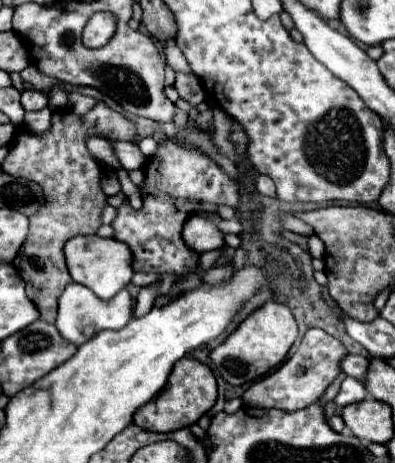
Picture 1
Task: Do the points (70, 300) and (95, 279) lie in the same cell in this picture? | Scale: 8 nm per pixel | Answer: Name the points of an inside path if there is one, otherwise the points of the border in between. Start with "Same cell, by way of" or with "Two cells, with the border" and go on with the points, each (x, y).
Two cells, with the border (73, 281), (86, 286), (98, 298), (104, 300), (109, 300), (122, 290), (130, 288)

